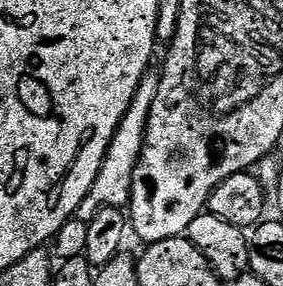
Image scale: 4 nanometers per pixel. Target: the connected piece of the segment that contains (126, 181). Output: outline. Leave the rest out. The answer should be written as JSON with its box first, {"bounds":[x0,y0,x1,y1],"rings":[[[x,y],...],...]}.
{"bounds":[77,69,162,221],"rings":[[[151,69],[146,72],[146,76],[142,79],[142,84],[138,86],[138,92],[128,109],[128,113],[120,121],[120,125],[112,137],[112,145],[108,145],[108,153],[104,157],[104,165],[88,193],[88,197],[84,197],[84,201],[78,207],[77,218],[89,221],[96,217],[96,213],[100,213],[100,209],[108,209],[109,207],[125,208],[129,204],[134,170],[146,140],[148,117],[152,109],[152,101],[156,101],[156,93],[160,89],[161,80],[162,76],[157,70]]]}

